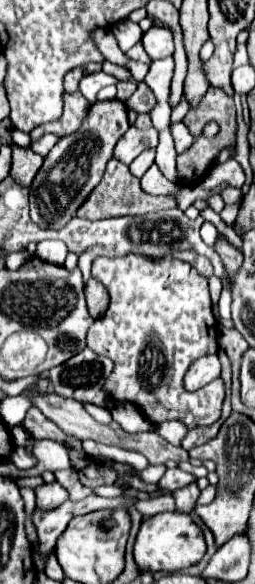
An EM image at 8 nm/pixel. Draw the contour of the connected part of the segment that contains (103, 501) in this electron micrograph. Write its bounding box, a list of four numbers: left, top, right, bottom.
[33,494,137,558]

